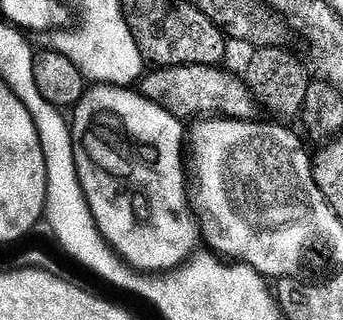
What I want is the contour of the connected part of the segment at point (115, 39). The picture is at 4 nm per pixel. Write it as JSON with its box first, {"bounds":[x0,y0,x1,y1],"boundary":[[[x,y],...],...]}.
{"bounds":[55,16,145,88],"boundary":[[[89,16],[81,28],[75,28],[72,32],[55,32],[55,46],[59,46],[59,50],[69,56],[86,81],[111,88],[122,88],[121,86],[133,83],[136,85],[142,79],[145,72],[144,56],[140,54],[128,21],[124,17],[118,17],[106,22],[99,16]]]}

